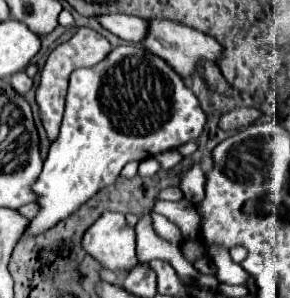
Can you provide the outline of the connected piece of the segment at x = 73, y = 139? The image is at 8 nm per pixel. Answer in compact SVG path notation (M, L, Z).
M114 47L98 65L76 69L70 75L66 111L60 133L50 145L44 169L32 185L40 195L40 213L26 233L42 233L74 213L96 191L116 181L122 167L198 139L206 113L182 77L146 47Z

